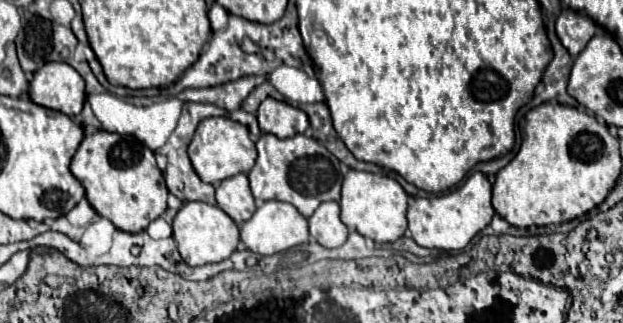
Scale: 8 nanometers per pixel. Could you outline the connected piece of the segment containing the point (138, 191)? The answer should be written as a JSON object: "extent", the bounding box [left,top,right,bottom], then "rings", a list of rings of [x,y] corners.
{"extent":[70,130,168,232],"rings":[[[106,130],[86,136],[72,158],[70,170],[86,188],[86,198],[92,208],[100,216],[112,220],[122,232],[142,232],[152,220],[166,212],[168,188],[154,152],[134,136],[120,136]]]}

